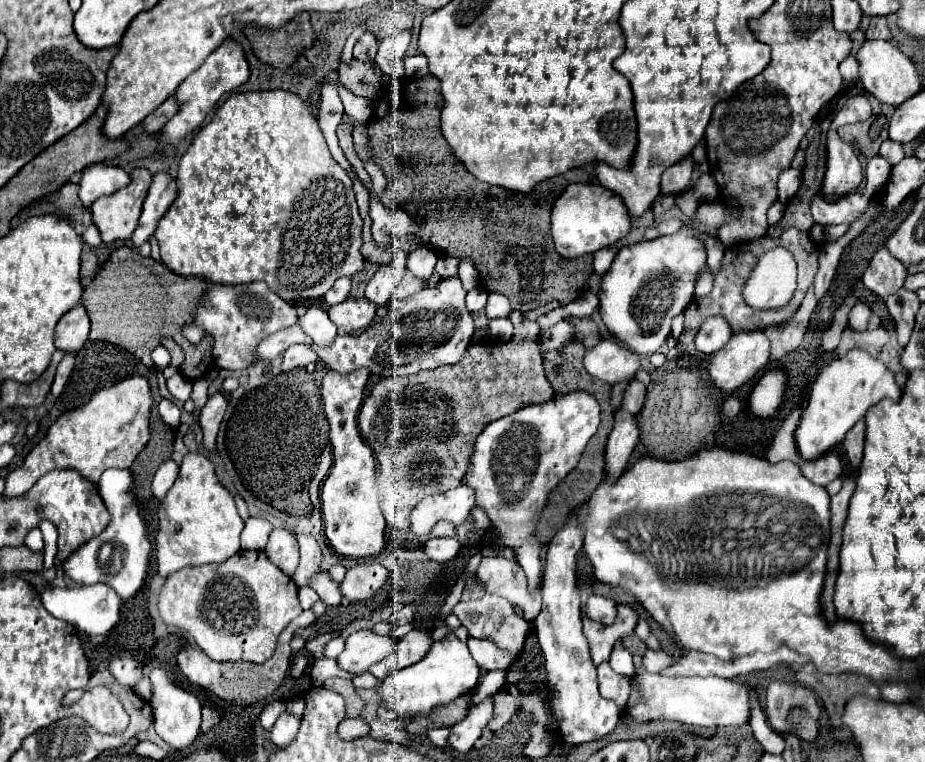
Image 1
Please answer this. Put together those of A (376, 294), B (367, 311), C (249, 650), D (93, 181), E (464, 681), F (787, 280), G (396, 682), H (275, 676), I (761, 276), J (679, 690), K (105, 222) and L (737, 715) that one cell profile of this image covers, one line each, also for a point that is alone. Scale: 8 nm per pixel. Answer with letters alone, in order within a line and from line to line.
A
B
C
D
E G
F I
H
J L
K

